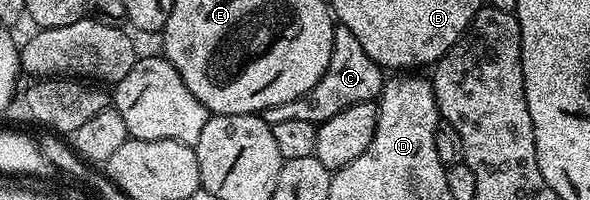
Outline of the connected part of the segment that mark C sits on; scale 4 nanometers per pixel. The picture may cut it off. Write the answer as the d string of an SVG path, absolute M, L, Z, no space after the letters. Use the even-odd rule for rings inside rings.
M338 26L334 29L332 58L320 82L316 82L316 86L312 86L308 94L300 98L292 98L292 102L280 102L280 106L268 106L260 115L265 124L269 125L295 118L320 125L328 122L328 118L333 118L335 114L340 114L340 110L348 110L348 106L356 106L360 102L369 100L377 101L382 94L383 83L383 69L379 68L376 62L372 62L368 54L364 54L364 46L360 46L352 30Z

